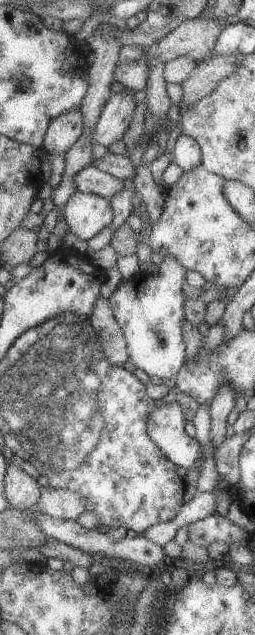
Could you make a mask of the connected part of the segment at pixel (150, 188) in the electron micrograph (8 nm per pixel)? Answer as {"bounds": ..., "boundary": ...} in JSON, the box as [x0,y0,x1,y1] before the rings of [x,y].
{"bounds":[134,162,170,224],"boundary":[[[141,162],[134,176],[136,192],[142,195],[144,203],[147,205],[150,214],[150,223],[153,224],[163,210],[167,198],[170,197],[168,190],[154,182],[152,175],[146,165]]]}

